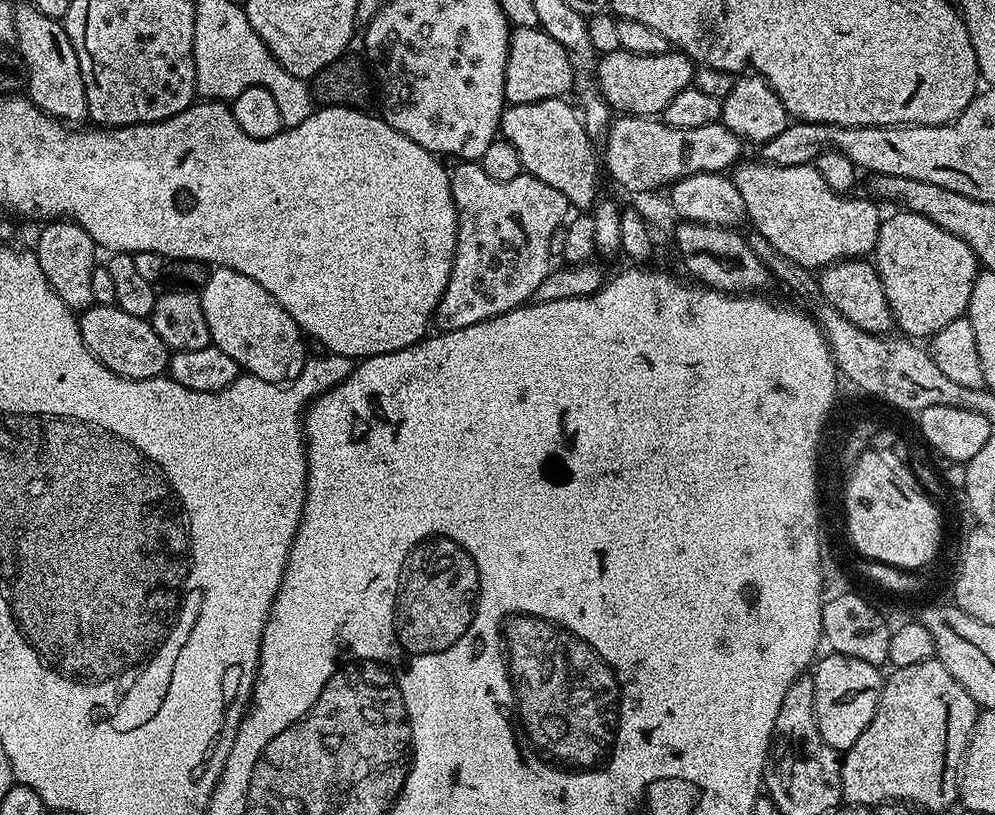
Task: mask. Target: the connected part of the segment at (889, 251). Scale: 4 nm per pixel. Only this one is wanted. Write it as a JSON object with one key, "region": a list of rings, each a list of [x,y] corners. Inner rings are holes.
{"region":[[[903,210],[893,213],[893,216],[885,215],[880,222],[874,253],[876,273],[884,287],[895,327],[901,328],[899,331],[908,338],[931,338],[938,330],[942,330],[942,326],[950,326],[950,322],[961,319],[967,313],[970,294],[978,275],[978,261],[974,250],[970,250],[962,238],[954,238],[950,230],[942,230],[942,226],[930,222],[930,218]]]}

